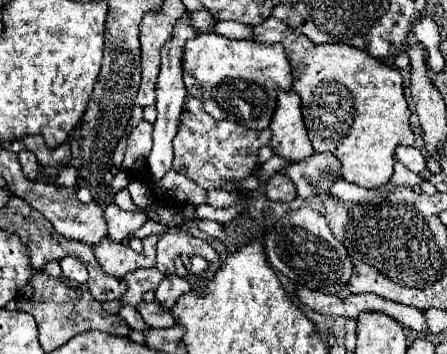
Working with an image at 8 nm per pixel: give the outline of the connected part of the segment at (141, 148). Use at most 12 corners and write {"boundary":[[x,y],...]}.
{"boundary":[[141,120],[127,134],[123,170],[151,152],[153,126]]}

